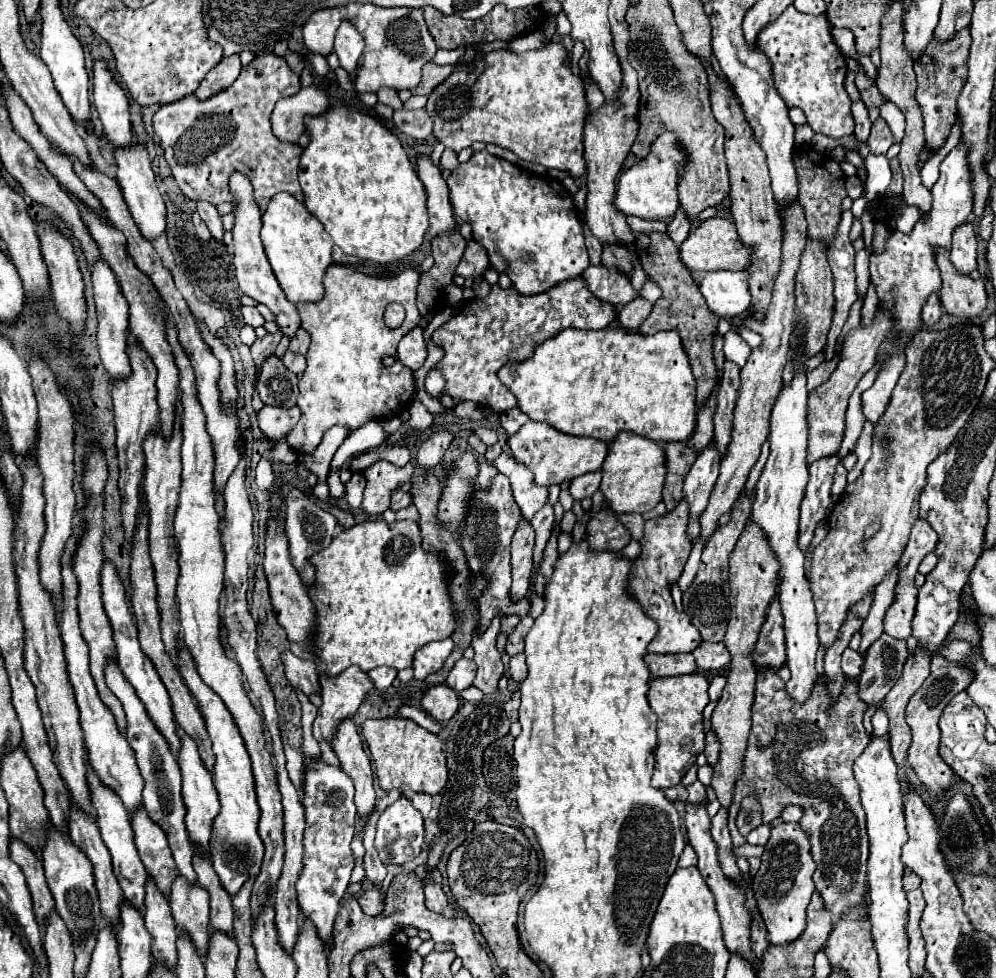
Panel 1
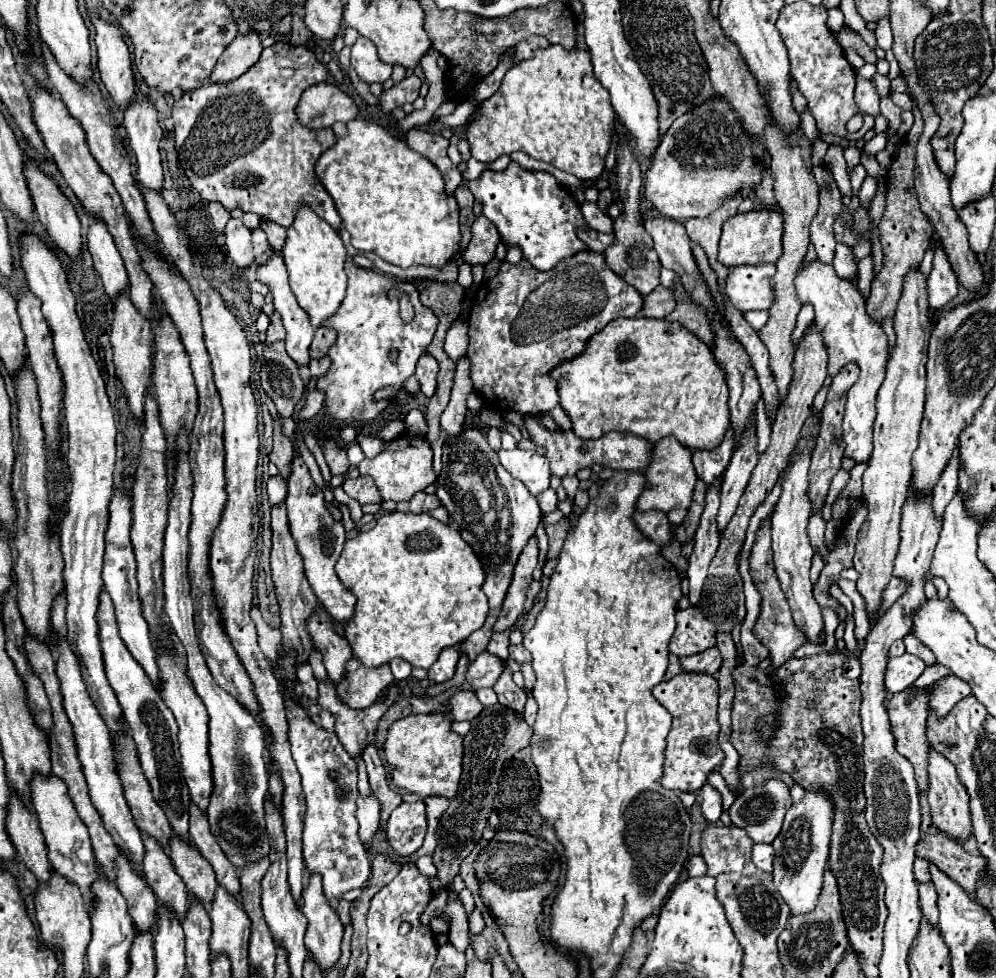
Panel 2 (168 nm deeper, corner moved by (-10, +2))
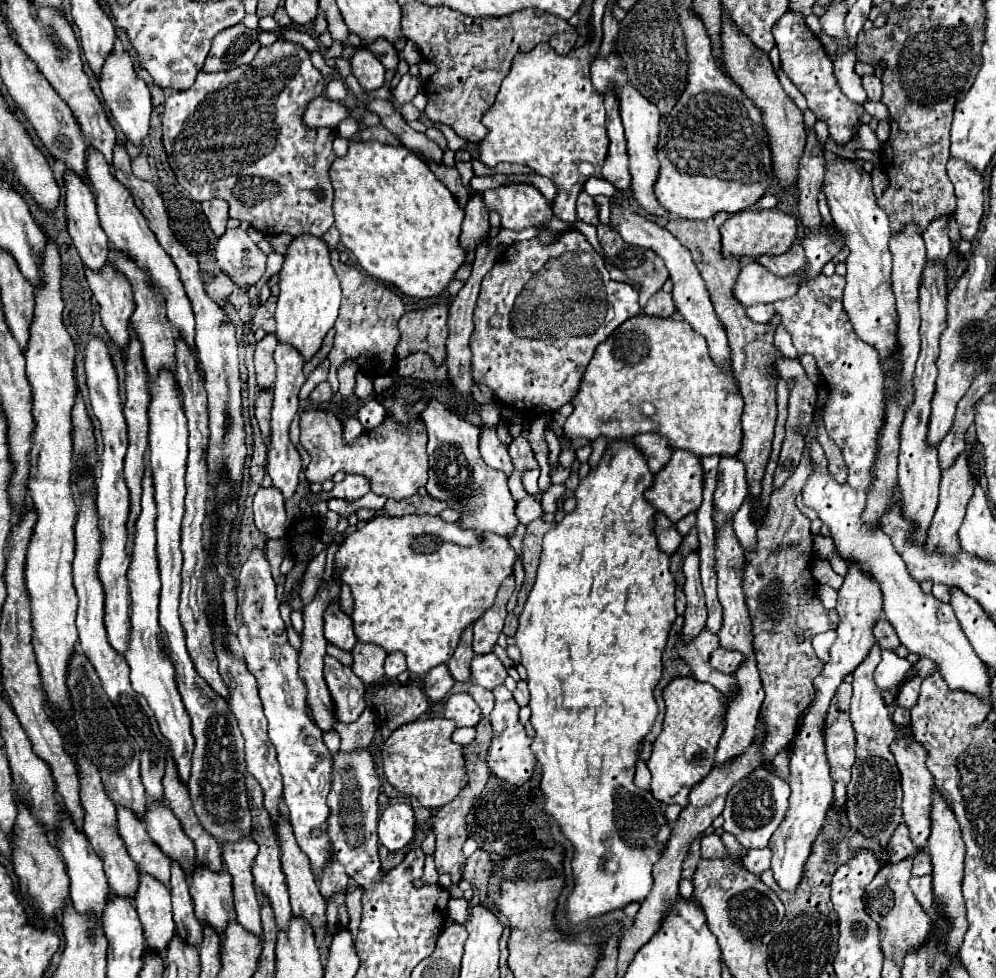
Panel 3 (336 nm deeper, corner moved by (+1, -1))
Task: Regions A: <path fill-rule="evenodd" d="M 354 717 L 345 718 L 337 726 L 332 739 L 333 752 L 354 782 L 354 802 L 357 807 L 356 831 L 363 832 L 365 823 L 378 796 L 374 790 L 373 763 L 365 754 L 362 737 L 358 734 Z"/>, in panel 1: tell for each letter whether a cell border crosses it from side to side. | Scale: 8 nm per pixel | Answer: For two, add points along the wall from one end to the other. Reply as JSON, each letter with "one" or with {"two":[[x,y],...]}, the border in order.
{"A":"one"}

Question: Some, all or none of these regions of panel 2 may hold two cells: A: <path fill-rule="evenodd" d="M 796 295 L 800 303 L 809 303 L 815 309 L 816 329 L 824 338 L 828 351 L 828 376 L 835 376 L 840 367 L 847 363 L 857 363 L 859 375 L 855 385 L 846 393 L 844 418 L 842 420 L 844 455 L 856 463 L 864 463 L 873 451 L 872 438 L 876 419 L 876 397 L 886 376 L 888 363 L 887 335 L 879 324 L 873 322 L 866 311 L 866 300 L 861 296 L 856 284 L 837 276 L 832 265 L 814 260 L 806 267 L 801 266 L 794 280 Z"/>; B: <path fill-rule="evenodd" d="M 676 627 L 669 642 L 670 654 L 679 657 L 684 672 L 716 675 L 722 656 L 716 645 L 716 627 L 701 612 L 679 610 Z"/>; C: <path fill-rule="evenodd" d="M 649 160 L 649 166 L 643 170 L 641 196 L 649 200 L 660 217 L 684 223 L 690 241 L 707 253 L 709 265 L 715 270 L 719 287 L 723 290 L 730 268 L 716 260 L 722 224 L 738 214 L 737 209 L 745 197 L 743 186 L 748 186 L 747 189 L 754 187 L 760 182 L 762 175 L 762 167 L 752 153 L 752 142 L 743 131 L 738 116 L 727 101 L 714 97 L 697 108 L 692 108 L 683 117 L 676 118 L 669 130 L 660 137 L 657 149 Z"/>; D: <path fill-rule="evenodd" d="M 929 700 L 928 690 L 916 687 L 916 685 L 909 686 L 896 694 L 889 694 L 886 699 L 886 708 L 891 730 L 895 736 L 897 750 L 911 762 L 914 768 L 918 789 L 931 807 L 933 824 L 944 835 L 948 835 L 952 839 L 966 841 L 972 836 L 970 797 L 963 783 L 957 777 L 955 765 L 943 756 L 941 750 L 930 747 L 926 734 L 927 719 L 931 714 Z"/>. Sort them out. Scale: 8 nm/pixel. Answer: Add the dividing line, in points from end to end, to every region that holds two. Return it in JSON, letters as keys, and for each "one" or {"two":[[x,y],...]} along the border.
{"A":"one","B":{"two":[[715,645],[703,651],[679,657]]},"C":{"two":[[742,191],[739,190],[732,194],[703,217],[692,216],[683,222]]},"D":{"two":[[930,747],[927,750],[927,786],[924,795]]}}

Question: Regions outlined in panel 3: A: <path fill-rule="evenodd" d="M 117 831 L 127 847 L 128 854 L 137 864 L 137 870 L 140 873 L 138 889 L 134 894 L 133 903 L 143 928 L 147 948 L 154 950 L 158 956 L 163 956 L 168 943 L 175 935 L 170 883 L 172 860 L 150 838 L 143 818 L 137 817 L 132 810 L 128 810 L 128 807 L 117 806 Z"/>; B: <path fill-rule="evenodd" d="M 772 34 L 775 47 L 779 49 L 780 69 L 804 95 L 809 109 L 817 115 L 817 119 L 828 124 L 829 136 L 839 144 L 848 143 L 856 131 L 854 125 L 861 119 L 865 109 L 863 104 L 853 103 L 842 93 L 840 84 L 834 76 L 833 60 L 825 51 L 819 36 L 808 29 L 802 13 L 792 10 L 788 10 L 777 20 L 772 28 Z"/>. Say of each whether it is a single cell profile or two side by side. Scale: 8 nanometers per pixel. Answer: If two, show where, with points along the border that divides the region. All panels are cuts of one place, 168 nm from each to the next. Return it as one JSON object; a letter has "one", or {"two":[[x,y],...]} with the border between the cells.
{"A":{"two":[[140,873],[151,874],[170,890]]},"B":"one"}

